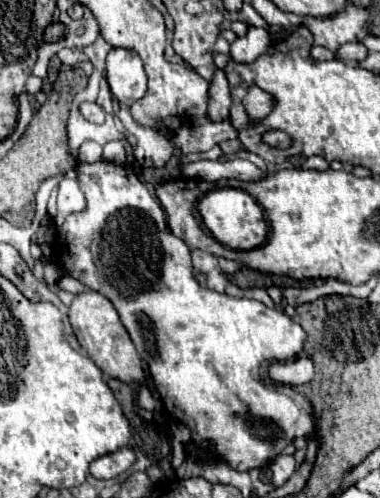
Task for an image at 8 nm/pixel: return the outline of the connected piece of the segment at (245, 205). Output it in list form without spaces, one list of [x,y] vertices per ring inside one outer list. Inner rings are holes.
[[[232,187],[214,189],[200,199],[198,211],[200,211],[200,217],[204,217],[204,225],[208,227],[208,231],[222,245],[228,245],[230,249],[256,249],[264,243],[264,239],[268,235],[268,225],[264,221],[262,207],[254,201],[254,197],[250,197],[242,189],[232,189]],[[232,191],[234,191],[234,195],[232,195]]]

